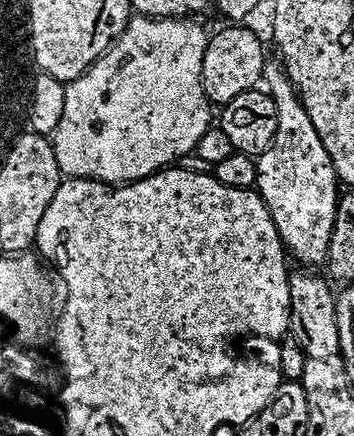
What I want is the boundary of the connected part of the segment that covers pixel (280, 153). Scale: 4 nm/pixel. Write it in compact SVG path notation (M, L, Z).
M267 63L264 88L276 102L276 134L268 150L257 157L256 191L266 203L287 253L293 259L295 256L302 266L325 265L330 255L330 239L338 209L338 174L328 150L324 150L320 134L316 134L316 126L312 126L312 120L308 118L281 63Z

